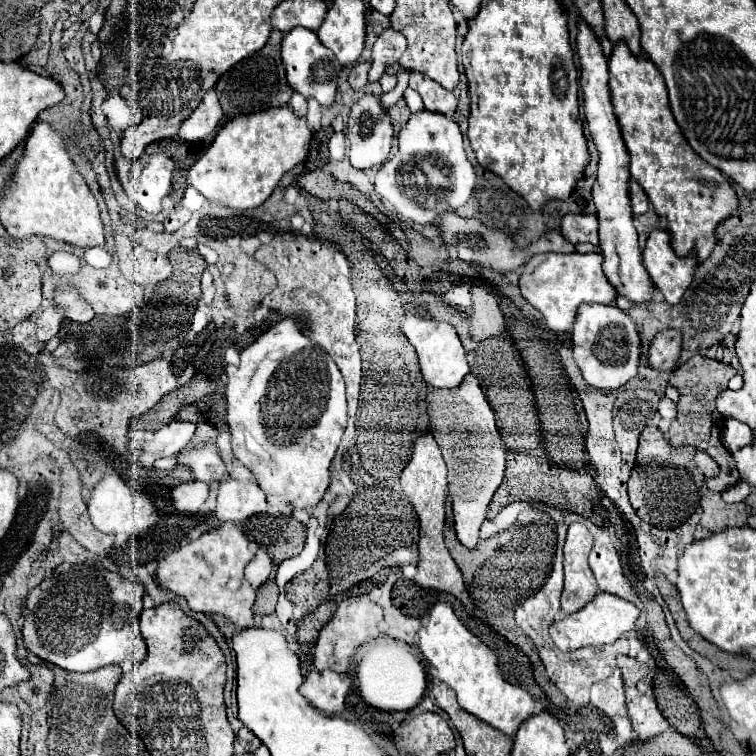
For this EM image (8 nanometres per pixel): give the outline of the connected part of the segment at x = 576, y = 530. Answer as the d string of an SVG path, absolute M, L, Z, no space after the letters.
M573 522L567 530L567 540L563 548L565 588L561 594L561 608L565 614L573 614L581 610L599 592L595 576L587 564L587 556L591 548L593 548L593 538L589 530L583 524Z

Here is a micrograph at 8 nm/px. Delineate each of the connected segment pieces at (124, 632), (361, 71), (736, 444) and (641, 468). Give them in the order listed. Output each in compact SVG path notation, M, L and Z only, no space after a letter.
M61 564L37 588L31 590L25 604L23 638L29 652L65 668L69 672L91 672L109 664L139 664L147 656L147 646L139 630L139 614L143 610L143 586L131 582L117 572L93 564Z
M368 59L367 62L359 62L355 68L353 68L353 72L351 72L351 78L349 78L349 82L351 82L351 86L353 88L361 88L361 86L365 86L365 80L367 80L367 72L369 72L369 66L372 64L372 59Z
M727 420L723 430L721 430L721 436L719 436L721 444L731 454L737 452L739 448L747 446L747 442L751 442L751 438L753 438L751 428L747 424L743 424L743 422L737 422L737 420Z
M655 426L651 428L645 428L639 436L639 450L637 450L637 460L635 460L635 466L631 470L631 478L629 478L629 500L633 504L633 510L637 512L637 516L649 524L653 524L655 528L665 528L669 522L673 522L673 518L677 518L677 512L681 514L681 520L687 520L691 518L691 510L693 506L697 504L699 508L699 502L703 498L701 490L703 490L703 484L713 478L715 474L719 474L719 466L717 462L697 450L697 448L691 448L691 446L681 446L681 448L675 448L669 440L663 438L663 432Z

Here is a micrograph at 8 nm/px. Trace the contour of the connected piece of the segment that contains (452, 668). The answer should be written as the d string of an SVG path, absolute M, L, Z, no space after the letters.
M437 602L431 608L427 622L419 630L419 650L427 660L431 678L437 678L453 688L463 710L479 716L483 722L499 728L501 732L513 736L519 724L535 712L533 696L501 676L497 652L465 628L447 602Z

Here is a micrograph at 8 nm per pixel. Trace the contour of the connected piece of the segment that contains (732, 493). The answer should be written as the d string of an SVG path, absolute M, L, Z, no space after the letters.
M737 482L735 486L731 486L723 492L723 500L725 502L743 502L749 494L751 494L751 486L747 482Z

